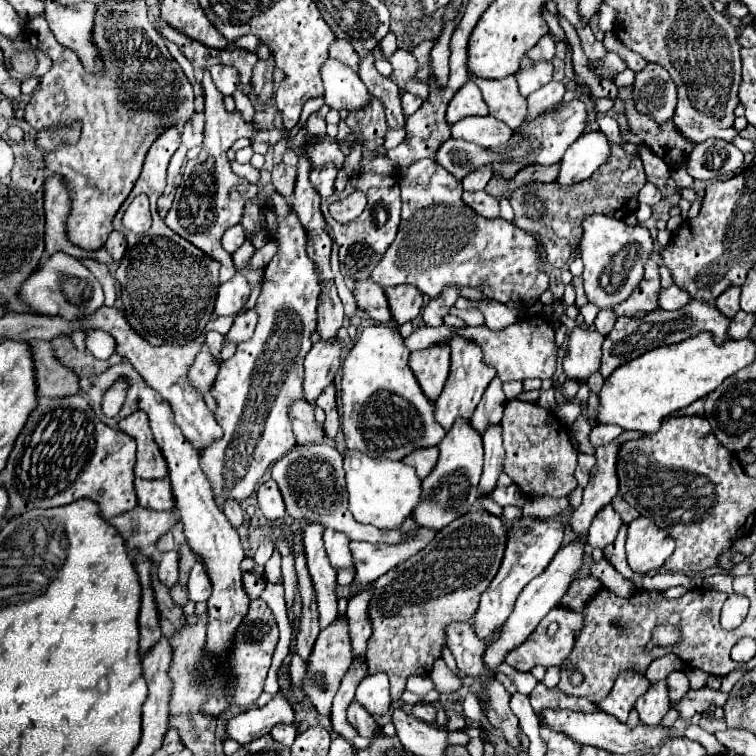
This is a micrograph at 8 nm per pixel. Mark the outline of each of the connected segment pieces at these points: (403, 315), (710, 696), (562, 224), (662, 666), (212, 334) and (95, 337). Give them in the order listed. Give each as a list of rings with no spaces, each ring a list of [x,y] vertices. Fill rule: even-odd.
[[[408,285],[386,287],[386,297],[388,297],[390,311],[392,311],[392,317],[398,327],[420,315],[424,295],[420,295],[420,291],[416,291],[416,287],[408,287]]]
[[[705,686],[699,690],[688,691],[679,702],[671,702],[671,707],[676,707],[680,711],[682,719],[692,719],[696,713],[704,713],[710,709],[710,705],[718,705],[724,707],[728,699],[728,693],[722,693],[719,690],[713,690]]]
[[[622,151],[622,155],[614,155],[596,175],[590,179],[584,179],[580,183],[574,183],[572,187],[564,187],[556,181],[552,183],[528,183],[524,187],[518,187],[512,193],[510,205],[514,209],[514,223],[516,227],[522,227],[530,233],[534,233],[546,251],[548,261],[562,269],[574,247],[582,239],[582,219],[592,213],[602,213],[602,215],[616,215],[618,219],[624,219],[632,215],[638,209],[638,191],[646,183],[644,167],[642,161],[630,157]],[[622,157],[622,159],[616,159]]]
[[[670,653],[662,658],[656,659],[652,665],[648,667],[646,675],[650,679],[650,683],[656,683],[660,679],[666,678],[671,672],[682,668],[681,660],[673,653]]]
[[[211,330],[208,331],[205,335],[205,341],[207,345],[210,347],[210,351],[212,355],[214,355],[214,359],[216,361],[221,361],[221,348],[223,343],[223,336],[218,336],[216,331]]]
[[[90,329],[88,331],[88,337],[86,337],[86,349],[96,357],[96,359],[102,359],[106,361],[112,353],[114,353],[114,337],[106,331],[100,331],[100,329]]]

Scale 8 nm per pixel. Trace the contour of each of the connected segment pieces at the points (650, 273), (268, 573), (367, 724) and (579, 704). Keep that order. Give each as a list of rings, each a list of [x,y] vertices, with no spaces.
[[[650,259],[644,267],[644,281],[638,285],[638,289],[620,305],[614,307],[614,311],[622,315],[634,315],[636,311],[654,311],[658,307],[658,295],[660,295],[660,275],[658,275],[658,261]]]
[[[276,549],[265,564],[265,578],[271,583],[282,583],[281,555]]]
[[[352,701],[352,703],[348,705],[346,715],[348,715],[348,723],[350,723],[360,735],[372,737],[372,735],[376,733],[376,727],[378,727],[378,725],[374,723],[372,715],[368,715],[368,711],[364,711],[364,707],[360,707],[360,703]]]
[[[538,683],[530,693],[530,703],[534,713],[540,717],[540,711],[546,709],[570,709],[570,711],[600,711],[596,703],[584,697],[572,697],[562,693],[558,687],[548,689],[544,683]]]

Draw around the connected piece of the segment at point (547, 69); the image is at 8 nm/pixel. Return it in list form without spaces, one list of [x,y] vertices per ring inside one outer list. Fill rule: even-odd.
[[[534,61],[530,69],[520,69],[516,75],[518,89],[522,97],[528,97],[532,91],[540,89],[552,79],[552,63],[550,61]]]

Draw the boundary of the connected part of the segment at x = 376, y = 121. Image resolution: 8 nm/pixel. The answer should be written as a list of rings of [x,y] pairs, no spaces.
[[[372,97],[368,109],[348,115],[348,123],[352,123],[350,125],[352,129],[358,129],[362,133],[362,139],[364,139],[362,157],[364,159],[378,157],[378,149],[384,145],[384,135],[388,131],[382,103]]]

